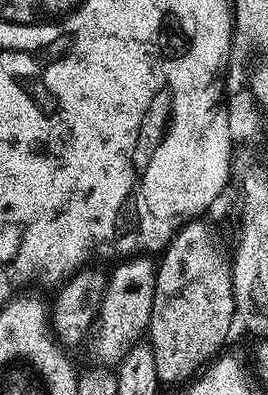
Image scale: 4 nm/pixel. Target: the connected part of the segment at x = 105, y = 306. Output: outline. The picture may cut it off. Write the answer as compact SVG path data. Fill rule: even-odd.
M133 257L115 264L107 276L96 326L90 332L92 355L100 365L119 365L135 343L147 336L154 305L157 264L148 257Z

